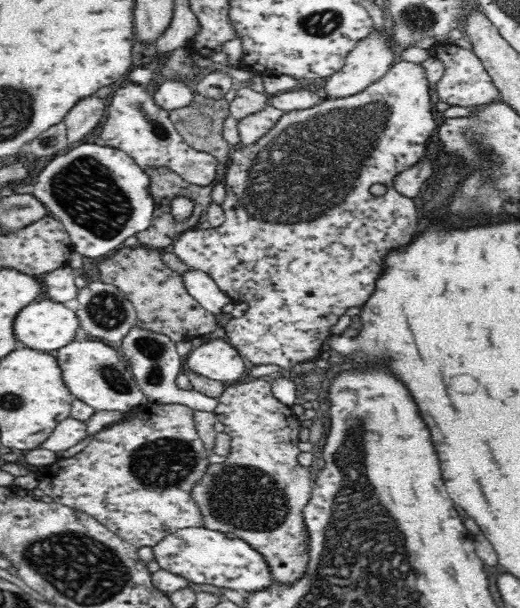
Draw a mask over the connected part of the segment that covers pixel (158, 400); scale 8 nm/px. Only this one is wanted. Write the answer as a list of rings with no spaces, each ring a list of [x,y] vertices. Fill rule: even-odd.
[[[133,326],[117,345],[121,354],[129,357],[129,368],[148,401],[157,405],[183,404],[195,410],[212,412],[218,404],[218,398],[209,397],[201,392],[179,389],[175,383],[177,375],[185,368],[185,358],[179,356],[175,342],[169,336],[155,333],[139,326]]]

